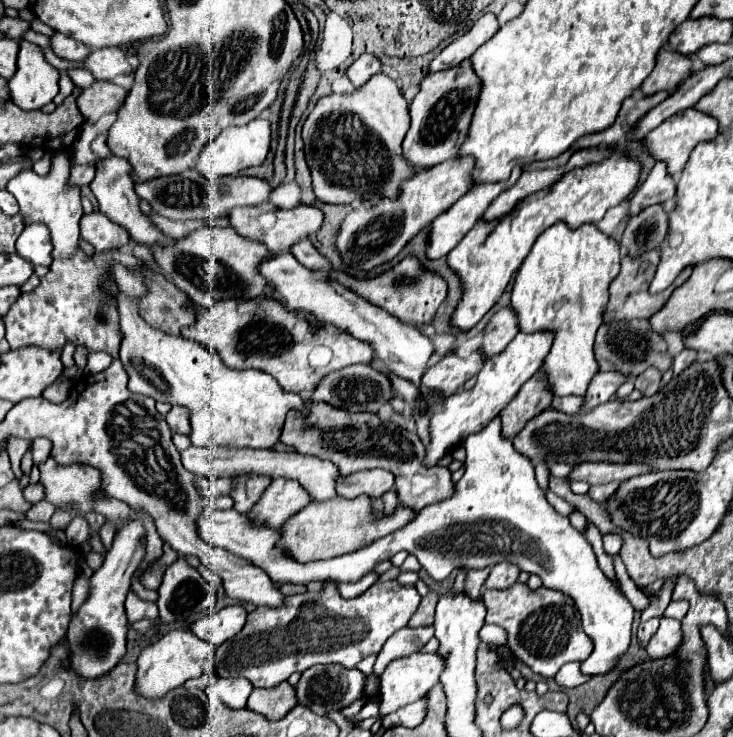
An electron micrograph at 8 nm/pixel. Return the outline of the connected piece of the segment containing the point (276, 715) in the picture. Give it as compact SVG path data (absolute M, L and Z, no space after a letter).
M282 682L276 688L256 688L248 698L248 710L258 712L268 720L282 720L290 708L298 704L296 692L288 682Z

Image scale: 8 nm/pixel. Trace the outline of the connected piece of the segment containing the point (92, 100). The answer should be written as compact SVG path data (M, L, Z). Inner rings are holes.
M94 82L84 88L76 100L76 106L86 122L98 122L100 116L116 112L126 98L126 90L112 82Z

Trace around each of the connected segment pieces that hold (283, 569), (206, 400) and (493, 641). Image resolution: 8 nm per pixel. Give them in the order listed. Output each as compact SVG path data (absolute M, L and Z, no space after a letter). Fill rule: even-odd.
M494 418L492 424L488 424L478 434L468 436L464 440L464 448L466 470L456 484L456 492L448 500L430 504L404 528L364 548L358 548L358 552L352 554L298 564L276 546L280 540L278 530L252 526L250 520L246 520L234 508L210 512L208 508L202 508L196 520L196 530L206 544L248 558L254 566L260 566L276 584L308 584L310 580L326 578L336 582L356 582L366 572L374 570L376 564L392 558L400 550L414 554L422 568L438 582L450 576L454 570L492 568L506 558L512 564L516 562L520 570L540 576L546 588L566 592L570 598L574 598L582 616L582 628L594 642L594 652L580 664L580 672L588 676L608 674L616 668L620 656L624 656L630 648L634 608L604 576L596 562L594 550L582 532L578 532L566 516L558 514L548 504L544 490L536 482L534 464L516 452L510 440L502 438L500 418Z
M120 264L114 266L112 276L120 288L118 310L124 334L120 362L128 372L128 390L152 396L156 402L184 406L190 414L192 446L272 450L278 444L286 414L290 410L300 410L302 416L308 416L304 400L298 394L284 392L270 374L262 370L228 368L216 352L208 352L208 348L182 336L168 336L150 328L140 318L136 302L138 296L146 294L144 276L130 272Z
M484 624L479 632L481 641L490 646L504 646L508 648L508 642L506 642L506 632L499 626L493 624Z

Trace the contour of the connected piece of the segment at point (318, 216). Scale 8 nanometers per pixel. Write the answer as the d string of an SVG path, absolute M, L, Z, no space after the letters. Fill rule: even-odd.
M268 202L268 204L258 204L258 206L240 206L240 208L232 208L232 212L228 212L230 226L240 236L250 238L250 240L260 240L276 254L282 250L288 250L296 240L302 240L302 238L314 234L322 226L322 218L324 216L318 208L306 206L306 204L300 204L290 210L280 210Z

